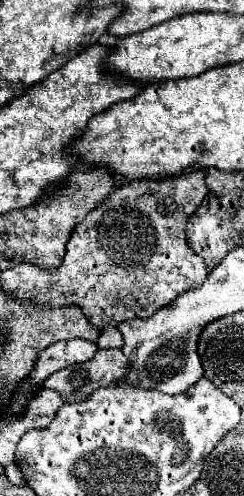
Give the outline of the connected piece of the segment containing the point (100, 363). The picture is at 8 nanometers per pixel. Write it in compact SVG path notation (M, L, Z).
M97 350L91 360L51 374L43 386L57 390L65 404L75 404L87 400L99 386L117 382L127 374L129 360L121 350Z

